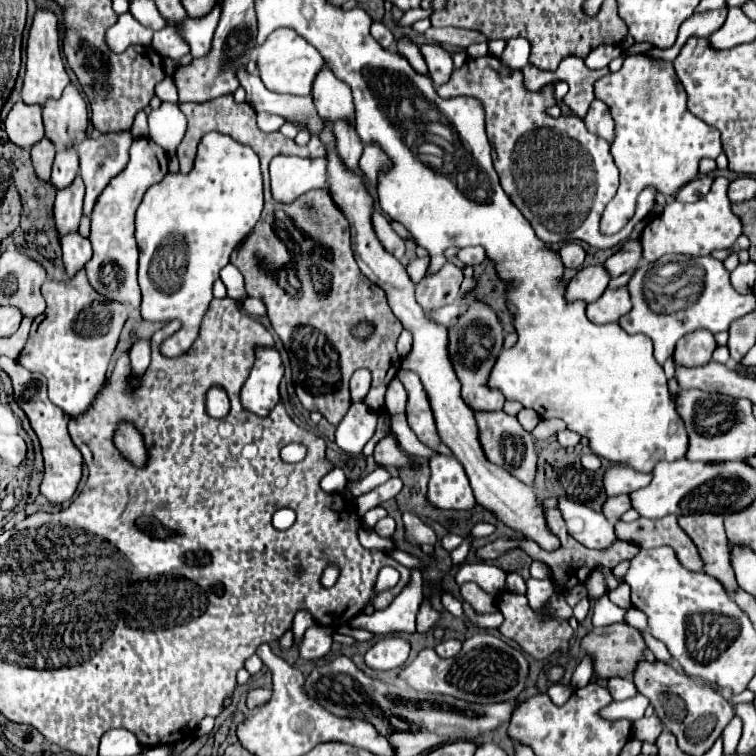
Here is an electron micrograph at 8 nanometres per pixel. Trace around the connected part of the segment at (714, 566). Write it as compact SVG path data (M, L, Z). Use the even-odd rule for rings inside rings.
M687 515L679 517L679 525L693 539L703 559L703 571L717 577L727 593L735 593L737 581L729 563L729 541L723 529L723 515Z

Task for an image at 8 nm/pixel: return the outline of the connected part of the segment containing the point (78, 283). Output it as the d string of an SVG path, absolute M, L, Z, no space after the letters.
M85 269L67 281L45 281L41 291L47 301L47 309L33 321L29 339L19 355L19 363L29 371L45 375L49 383L49 399L67 415L75 417L93 403L105 383L111 355L127 319L127 305L109 301L97 293L89 285Z

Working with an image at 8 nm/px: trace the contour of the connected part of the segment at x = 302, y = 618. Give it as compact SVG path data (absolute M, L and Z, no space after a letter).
M299 611L295 615L295 621L293 621L293 643L299 647L301 641L303 641L303 635L305 635L305 629L315 625L313 617L307 613L307 611Z

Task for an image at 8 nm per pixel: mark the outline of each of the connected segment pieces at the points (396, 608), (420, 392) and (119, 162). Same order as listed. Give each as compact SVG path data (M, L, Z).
M417 569L411 571L411 585L383 611L375 611L373 615L359 613L349 621L351 627L365 627L379 633L381 637L397 635L397 633L415 633L415 615L421 605L421 573Z
M399 371L399 379L403 381L403 385L405 385L407 393L409 393L409 405L407 405L409 427L435 453L451 455L451 449L447 445L443 445L443 441L437 435L435 417L433 417L433 411L431 411L431 405L429 405L429 397L427 397L417 373Z
M131 131L125 133L103 133L97 139L85 137L77 147L81 177L85 181L85 205L83 213L91 215L91 209L99 197L99 193L107 187L107 183L125 169L129 161L129 145L133 143Z

